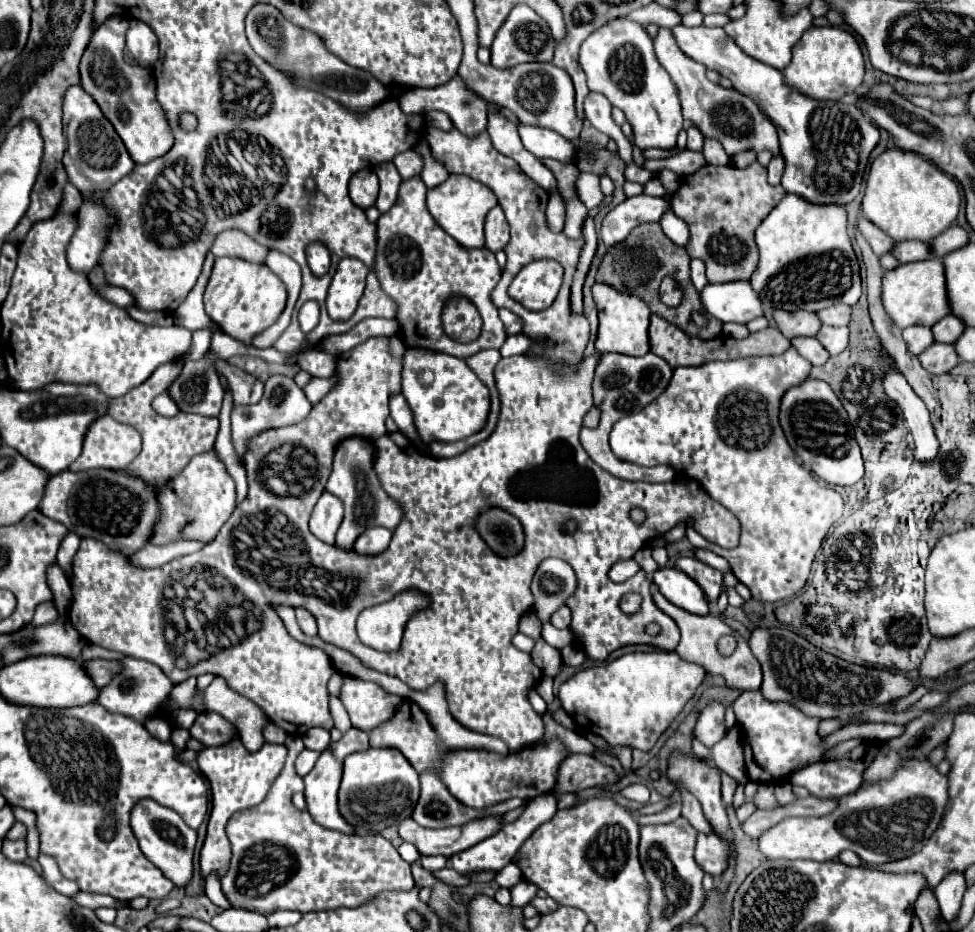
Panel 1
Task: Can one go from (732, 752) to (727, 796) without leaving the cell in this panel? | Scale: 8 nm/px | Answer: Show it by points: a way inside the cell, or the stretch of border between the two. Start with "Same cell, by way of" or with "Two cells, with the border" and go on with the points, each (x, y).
Two cells, with the border (721, 773), (726, 773), (730, 775), (734, 780), (737, 780), (739, 782), (738, 789), (735, 793), (733, 805)

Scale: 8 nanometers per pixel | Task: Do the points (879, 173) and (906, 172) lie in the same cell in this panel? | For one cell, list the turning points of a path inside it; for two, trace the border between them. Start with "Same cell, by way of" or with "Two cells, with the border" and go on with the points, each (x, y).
Same cell, by way of (894, 172)

